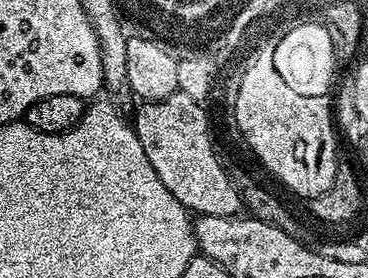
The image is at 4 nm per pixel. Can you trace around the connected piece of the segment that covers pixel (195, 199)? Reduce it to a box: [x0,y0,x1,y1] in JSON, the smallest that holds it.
[135,90,235,216]

